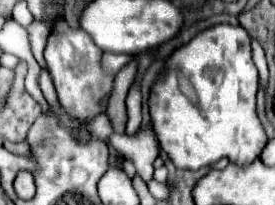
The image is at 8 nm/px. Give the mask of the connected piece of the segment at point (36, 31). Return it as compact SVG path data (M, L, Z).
M34 21L34 23L30 23L28 31L30 31L30 43L32 43L32 53L34 53L36 61L40 63L42 69L48 69L46 61L44 61L44 49L46 49L48 37L52 35L50 23L46 23L46 21Z

